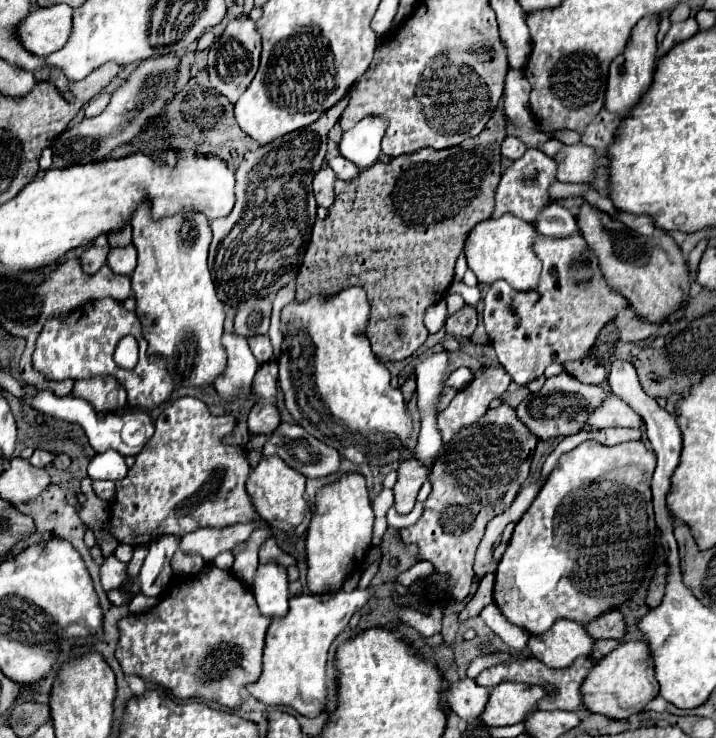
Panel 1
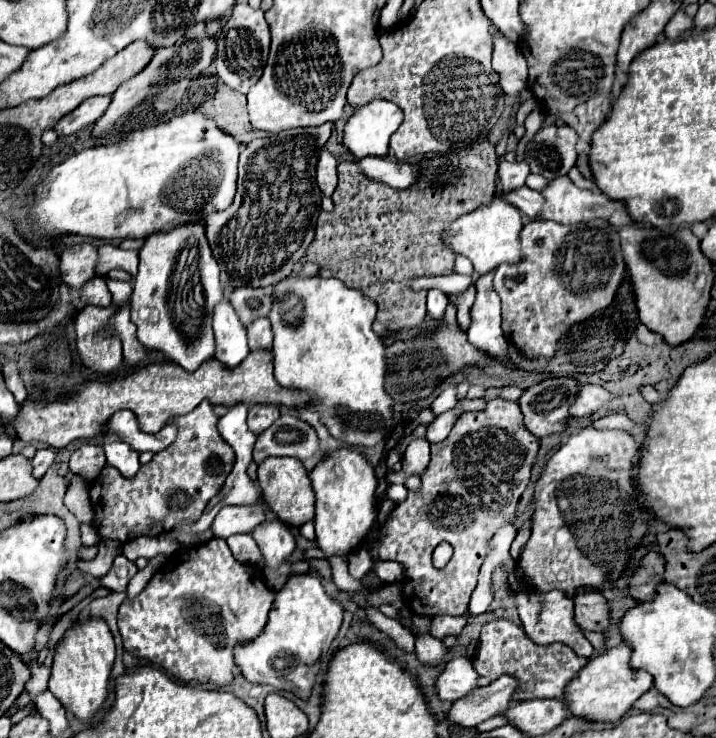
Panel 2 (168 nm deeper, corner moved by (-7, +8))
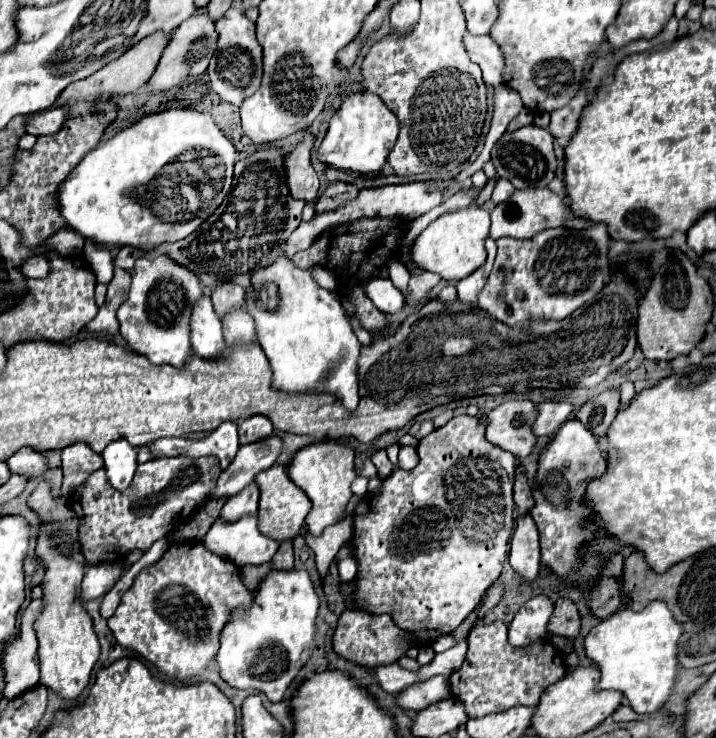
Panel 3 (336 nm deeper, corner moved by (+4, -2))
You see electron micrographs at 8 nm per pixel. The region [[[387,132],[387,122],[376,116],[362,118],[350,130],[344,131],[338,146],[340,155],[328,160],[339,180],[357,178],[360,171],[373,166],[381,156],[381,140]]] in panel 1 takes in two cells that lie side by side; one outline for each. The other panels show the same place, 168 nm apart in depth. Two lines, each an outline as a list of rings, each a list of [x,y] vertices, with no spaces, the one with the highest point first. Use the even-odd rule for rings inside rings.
[[[376,116],[362,118],[350,130],[344,131],[338,146],[340,155],[353,162],[360,171],[373,166],[381,156],[381,140],[387,132],[387,122]]]
[[[339,155],[335,158],[330,158],[327,162],[327,166],[332,168],[334,175],[339,180],[352,180],[353,178],[357,178],[360,170],[356,165],[353,165],[353,162],[350,160],[346,160],[343,156]]]

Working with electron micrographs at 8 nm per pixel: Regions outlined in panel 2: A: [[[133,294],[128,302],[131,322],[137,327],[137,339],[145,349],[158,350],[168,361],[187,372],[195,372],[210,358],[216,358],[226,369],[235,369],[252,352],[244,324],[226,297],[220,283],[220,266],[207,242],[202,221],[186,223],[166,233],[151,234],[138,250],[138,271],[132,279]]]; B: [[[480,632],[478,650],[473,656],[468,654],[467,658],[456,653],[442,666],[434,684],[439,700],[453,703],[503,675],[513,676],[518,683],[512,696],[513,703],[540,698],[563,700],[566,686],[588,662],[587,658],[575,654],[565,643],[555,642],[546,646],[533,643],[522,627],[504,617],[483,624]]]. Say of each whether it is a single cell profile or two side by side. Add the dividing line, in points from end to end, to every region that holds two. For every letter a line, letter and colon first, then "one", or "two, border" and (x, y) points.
A: two, border (226, 297), (222, 298), (213, 308), (211, 326), (214, 337), (214, 357)
B: two, border (472, 656), (471, 662), (477, 672), (478, 686)

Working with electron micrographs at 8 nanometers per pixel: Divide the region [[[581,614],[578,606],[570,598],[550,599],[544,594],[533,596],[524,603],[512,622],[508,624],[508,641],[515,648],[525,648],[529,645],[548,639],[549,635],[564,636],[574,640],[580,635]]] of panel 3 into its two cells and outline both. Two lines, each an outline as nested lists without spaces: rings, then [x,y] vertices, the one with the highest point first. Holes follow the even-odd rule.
[[[544,594],[533,596],[524,603],[512,622],[508,624],[510,644],[515,648],[525,648],[535,642],[548,639],[549,623],[554,608],[554,600]]]
[[[570,598],[554,599],[555,608],[549,623],[549,635],[564,636],[574,640],[580,635],[581,614]]]

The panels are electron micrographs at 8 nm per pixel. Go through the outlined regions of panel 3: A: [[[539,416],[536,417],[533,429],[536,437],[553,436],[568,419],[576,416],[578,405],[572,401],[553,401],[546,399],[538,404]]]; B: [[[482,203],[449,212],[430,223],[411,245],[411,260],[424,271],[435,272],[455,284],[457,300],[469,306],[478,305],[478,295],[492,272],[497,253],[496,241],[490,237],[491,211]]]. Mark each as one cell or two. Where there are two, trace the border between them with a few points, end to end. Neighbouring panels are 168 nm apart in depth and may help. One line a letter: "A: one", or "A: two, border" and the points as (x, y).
A: one
B: two, border (489, 237), (484, 241), (486, 258), (482, 265), (455, 284)

